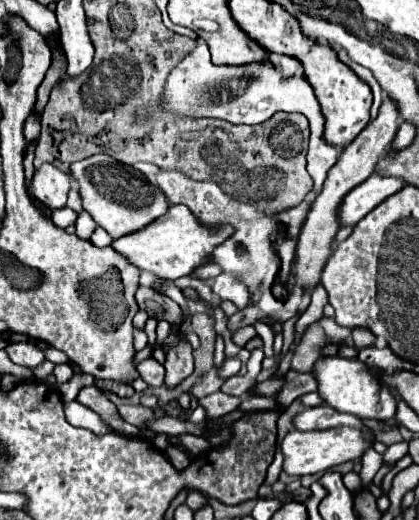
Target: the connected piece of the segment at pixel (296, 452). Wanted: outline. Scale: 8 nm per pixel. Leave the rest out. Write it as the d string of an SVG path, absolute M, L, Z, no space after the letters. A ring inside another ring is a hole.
M331 428L331 430L319 430L319 432L301 432L301 430L289 430L285 438L281 440L281 452L283 452L283 472L289 476L307 476L315 472L325 472L341 462L357 460L363 456L367 448L365 436L359 430L353 428Z

